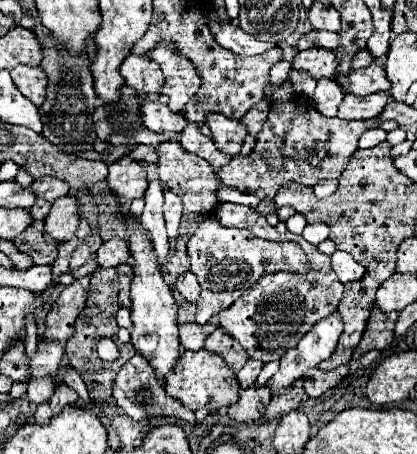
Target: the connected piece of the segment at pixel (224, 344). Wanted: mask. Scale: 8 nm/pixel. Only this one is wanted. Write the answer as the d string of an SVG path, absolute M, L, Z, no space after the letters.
M215 328L207 340L205 340L205 348L211 350L211 352L217 352L225 362L227 366L237 372L239 368L243 368L243 364L249 360L247 352L243 350L243 346L237 344L237 340L233 340L223 328Z

